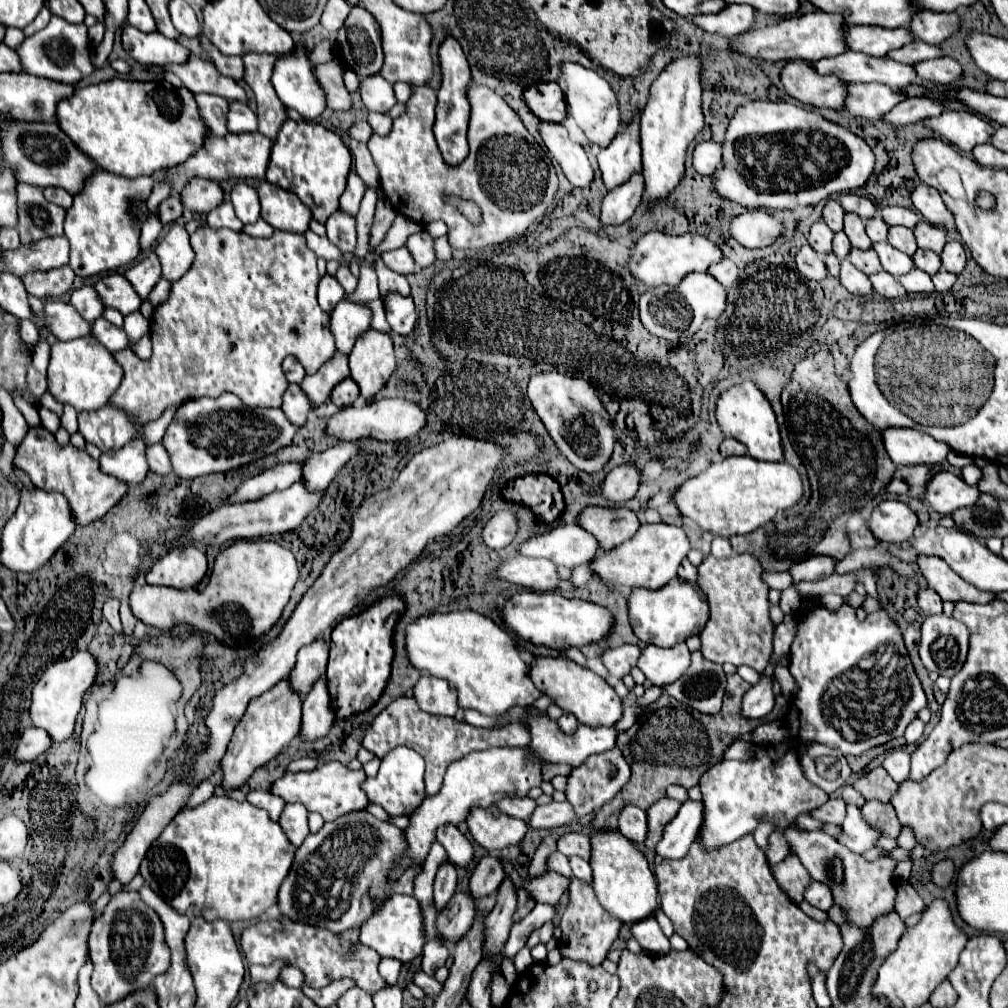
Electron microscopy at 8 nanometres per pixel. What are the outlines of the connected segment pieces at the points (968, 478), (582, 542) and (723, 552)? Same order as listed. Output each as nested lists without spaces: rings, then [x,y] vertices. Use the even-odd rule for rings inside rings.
[[[971,464],[971,466],[963,466],[961,474],[963,474],[963,480],[965,480],[967,484],[973,484],[973,486],[975,486],[975,484],[979,482],[979,478],[981,478],[981,468],[975,466],[975,464]]]
[[[559,524],[549,532],[537,534],[519,546],[519,554],[531,558],[547,558],[555,566],[575,568],[579,564],[589,564],[597,554],[599,546],[589,532],[581,530],[577,524]]]
[[[715,538],[713,544],[711,544],[711,556],[715,556],[715,558],[729,558],[729,556],[733,556],[729,540],[727,538]]]

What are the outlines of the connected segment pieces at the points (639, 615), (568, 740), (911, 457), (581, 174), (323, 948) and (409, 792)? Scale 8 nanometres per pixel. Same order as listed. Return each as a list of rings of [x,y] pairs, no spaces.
[[[673,578],[661,590],[633,590],[629,596],[629,620],[635,636],[645,644],[675,646],[687,638],[701,634],[709,620],[709,604],[695,584]]]
[[[533,706],[527,708],[529,710],[529,718],[527,720],[519,720],[523,722],[529,732],[531,732],[531,742],[529,742],[529,752],[531,756],[545,764],[545,762],[551,762],[551,764],[567,764],[567,766],[581,766],[581,762],[585,762],[585,758],[589,754],[597,754],[597,752],[605,752],[605,750],[611,750],[615,748],[615,738],[617,738],[617,732],[615,728],[605,728],[605,726],[599,726],[599,728],[589,728],[585,724],[579,724],[577,732],[575,734],[565,734],[555,720],[551,720],[547,716],[547,712],[541,712]]]
[[[885,428],[881,432],[885,450],[897,466],[915,466],[915,464],[939,464],[947,458],[949,446],[937,442],[929,434],[913,428]]]
[[[541,122],[539,134],[549,150],[549,154],[557,160],[563,174],[573,186],[589,186],[593,180],[593,168],[587,160],[583,146],[569,138],[567,130],[557,122]]]
[[[281,918],[281,922],[285,924],[285,932],[277,932],[265,920],[255,922],[243,930],[241,948],[243,948],[249,964],[269,966],[273,960],[283,958],[291,966],[297,966],[299,970],[303,970],[305,984],[311,988],[325,988],[333,980],[341,980],[345,976],[353,978],[357,982],[357,986],[369,994],[375,994],[377,990],[385,988],[385,980],[377,972],[381,956],[375,950],[371,950],[369,946],[363,946],[361,950],[357,950],[357,954],[353,954],[353,958],[349,958],[345,954],[345,940],[341,936],[329,934],[327,930],[317,930],[317,926],[301,926],[297,922],[285,922],[283,918]]]
[[[399,746],[381,760],[381,768],[375,778],[365,778],[361,790],[367,794],[369,802],[383,806],[389,816],[409,816],[413,812],[413,806],[417,806],[417,802],[421,802],[421,798],[427,796],[423,770],[425,770],[423,758],[415,750]]]

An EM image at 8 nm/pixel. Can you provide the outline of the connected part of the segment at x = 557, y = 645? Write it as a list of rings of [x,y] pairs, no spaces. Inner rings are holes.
[[[521,592],[503,608],[505,624],[521,638],[533,644],[543,644],[555,650],[563,650],[565,646],[585,646],[591,642],[601,642],[613,628],[613,614],[593,602],[577,600],[577,598],[563,598],[557,592]]]

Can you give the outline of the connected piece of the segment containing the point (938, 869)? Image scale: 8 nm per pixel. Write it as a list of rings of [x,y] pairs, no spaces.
[[[941,860],[941,862],[935,864],[935,868],[933,868],[933,882],[937,886],[945,888],[945,886],[949,886],[953,882],[953,878],[955,878],[955,864],[953,864],[953,860]]]

